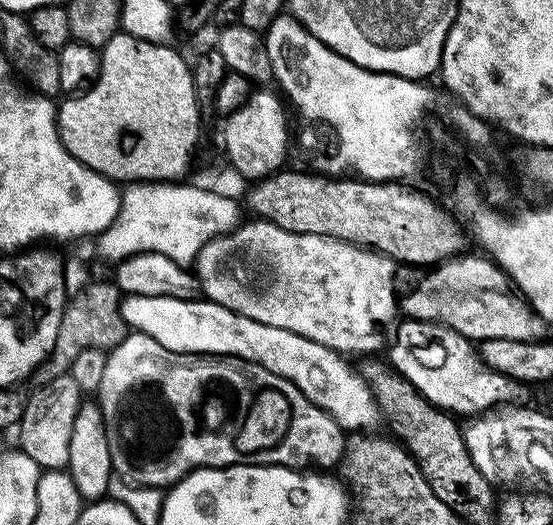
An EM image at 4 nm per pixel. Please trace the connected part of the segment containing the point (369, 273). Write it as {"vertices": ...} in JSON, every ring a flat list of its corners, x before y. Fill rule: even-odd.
{"vertices":[[254,221,258,223,246,223,227,231,224,235,217,235,214,239,209,239,202,247,196,260,196,276,205,289,211,303,219,303,228,309,232,309,237,315,251,318,252,321,263,322,264,325,276,326,277,329,290,330,292,333,300,334,321,346,328,347,337,353,344,351,358,351,362,347,362,339,366,339,381,323,386,323,394,314,400,311,400,299,394,296,394,267,395,260,389,259,377,251,372,251,364,247,357,247,354,243,348,243,341,237,334,235,311,235,305,230,289,231,286,227,281,227,274,221]]}

